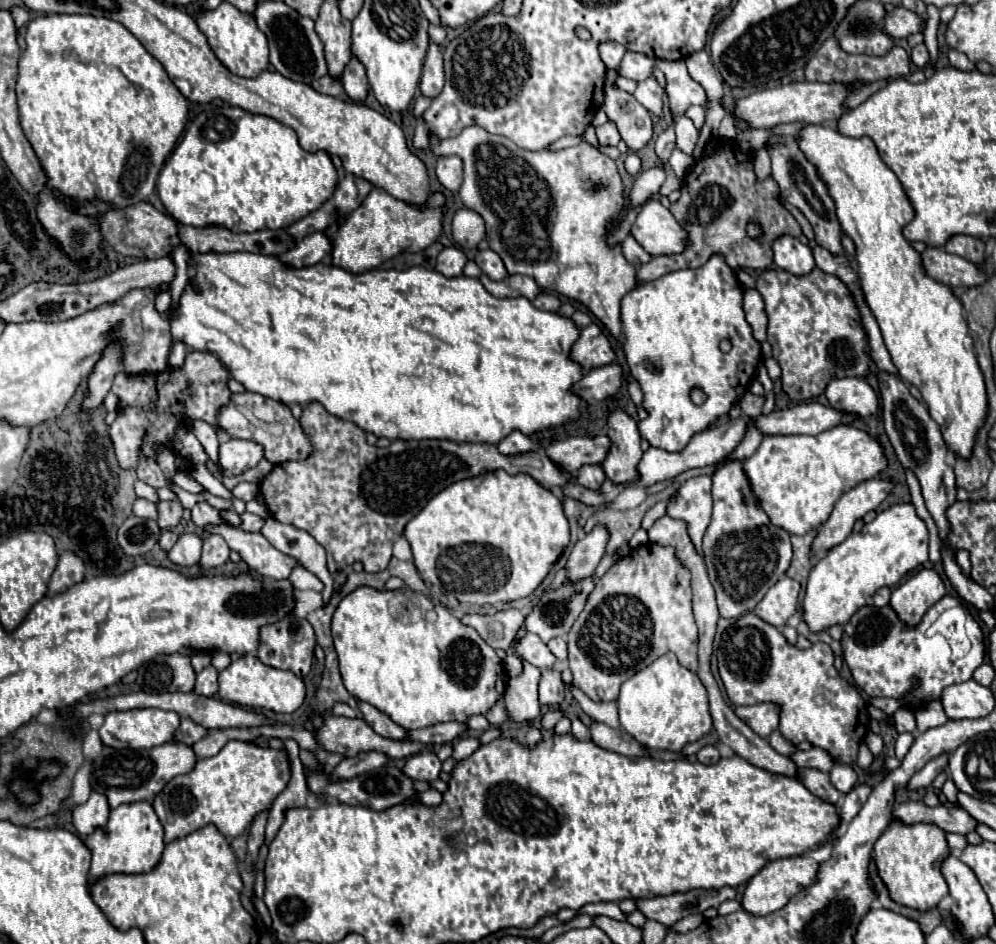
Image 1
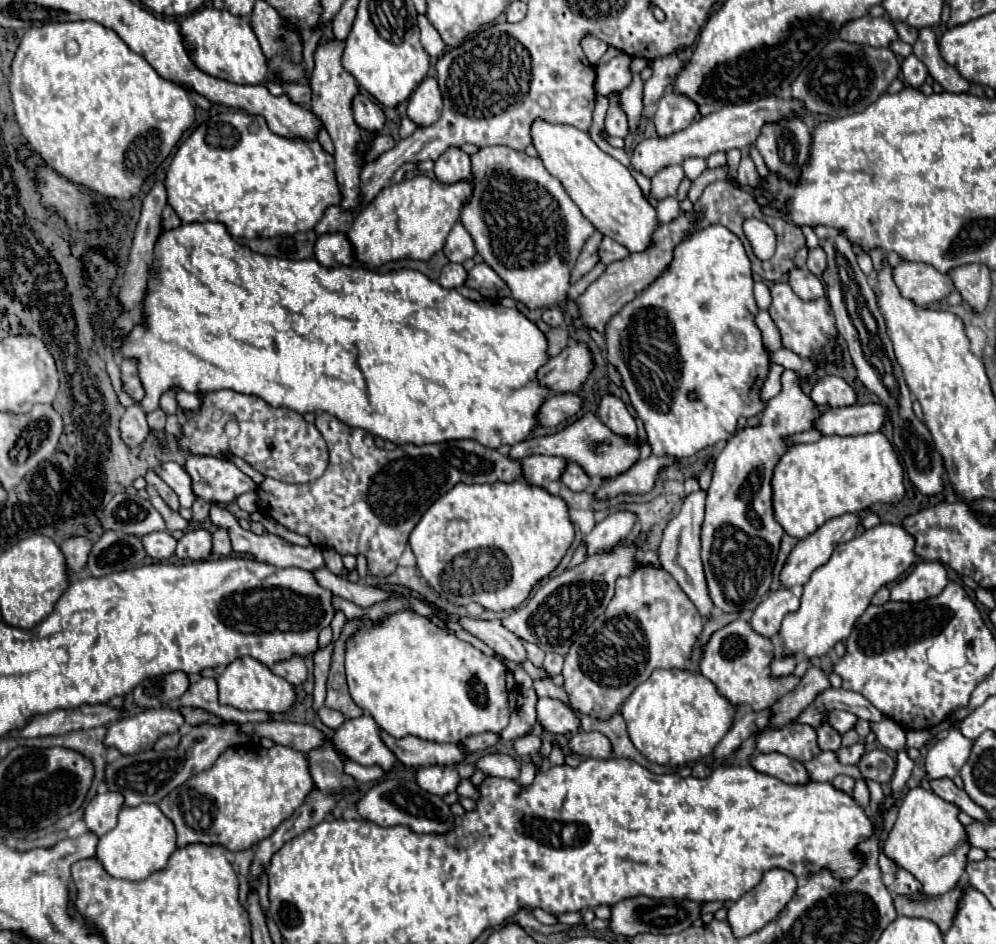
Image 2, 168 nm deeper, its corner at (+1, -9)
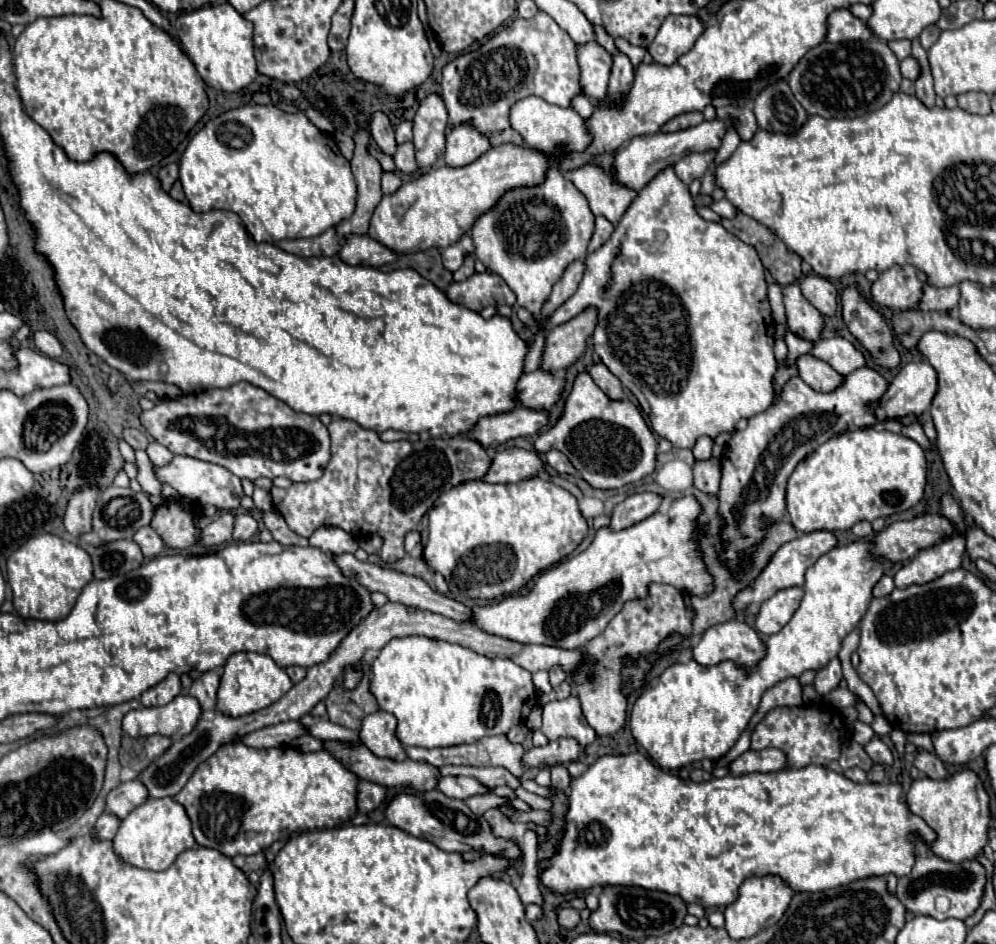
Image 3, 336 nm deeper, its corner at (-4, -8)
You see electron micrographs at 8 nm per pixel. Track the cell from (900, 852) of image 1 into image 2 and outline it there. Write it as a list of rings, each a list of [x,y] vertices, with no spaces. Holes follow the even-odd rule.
[[[920,786],[910,788],[900,802],[898,820],[884,844],[884,852],[896,862],[898,868],[906,868],[924,884],[922,894],[926,898],[946,894],[960,882],[960,876],[964,874],[970,842],[966,836],[966,826],[958,820],[960,812],[962,810],[956,804],[942,800],[934,792]]]

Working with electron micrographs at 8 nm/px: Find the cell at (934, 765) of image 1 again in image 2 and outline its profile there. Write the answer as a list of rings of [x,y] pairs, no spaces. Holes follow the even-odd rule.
[[[950,730],[946,738],[938,740],[926,754],[928,778],[954,778],[972,752],[974,740],[966,740],[962,732]]]

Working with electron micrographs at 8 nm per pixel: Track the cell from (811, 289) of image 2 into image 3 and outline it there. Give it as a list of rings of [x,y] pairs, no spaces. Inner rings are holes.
[[[807,275],[801,283],[799,283],[803,297],[815,307],[819,309],[823,315],[833,315],[837,309],[837,289],[823,277],[819,275]]]

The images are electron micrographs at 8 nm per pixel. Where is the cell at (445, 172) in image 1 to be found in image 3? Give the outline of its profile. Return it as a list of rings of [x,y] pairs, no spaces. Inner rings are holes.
[[[461,125],[447,135],[447,149],[443,159],[449,167],[465,167],[479,159],[489,147],[491,145],[487,137],[483,137],[471,125]]]

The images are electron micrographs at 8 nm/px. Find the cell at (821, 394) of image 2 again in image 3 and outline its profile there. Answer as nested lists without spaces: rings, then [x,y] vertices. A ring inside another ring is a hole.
[[[803,355],[797,359],[797,371],[799,371],[799,377],[815,391],[829,393],[829,391],[835,391],[843,383],[843,375],[839,375],[825,361],[819,361],[811,355]]]

